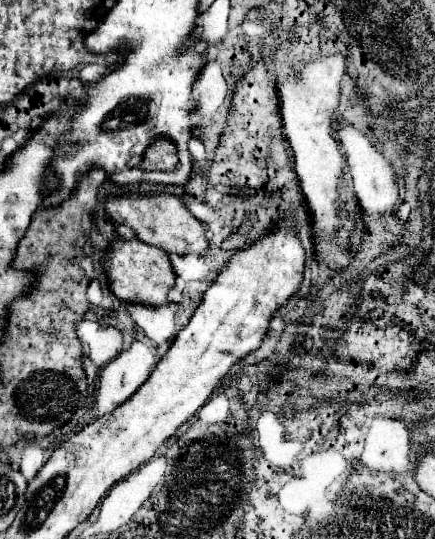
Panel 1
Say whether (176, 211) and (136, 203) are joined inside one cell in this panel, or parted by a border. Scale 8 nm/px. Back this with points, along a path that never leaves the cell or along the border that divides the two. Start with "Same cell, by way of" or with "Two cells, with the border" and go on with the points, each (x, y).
Same cell, by way of (167, 214)

